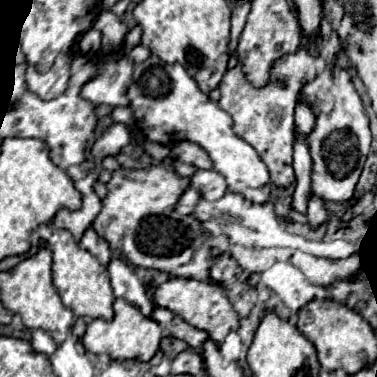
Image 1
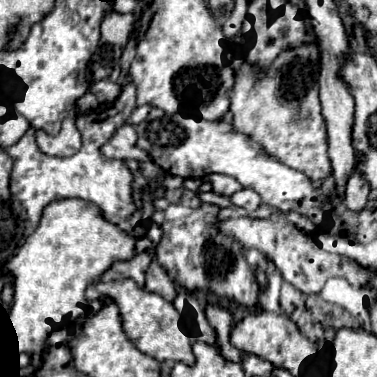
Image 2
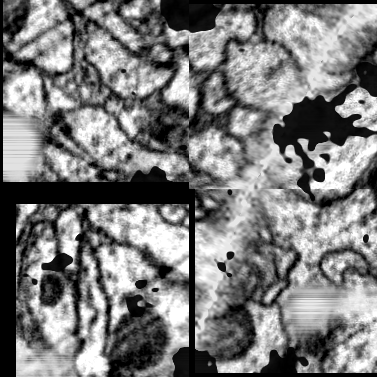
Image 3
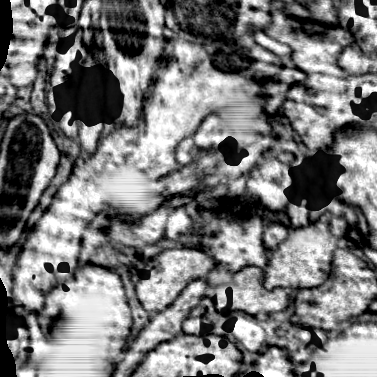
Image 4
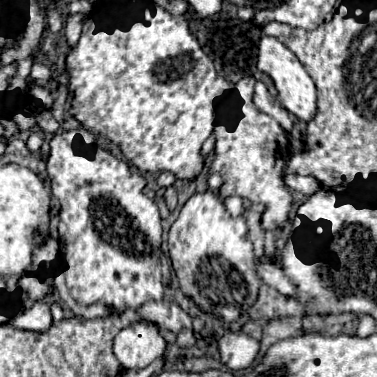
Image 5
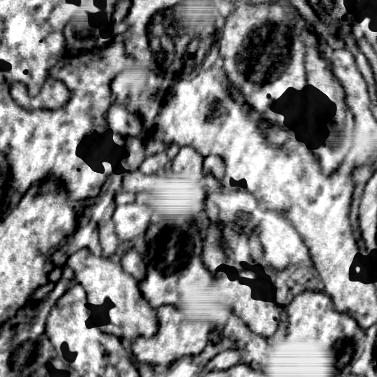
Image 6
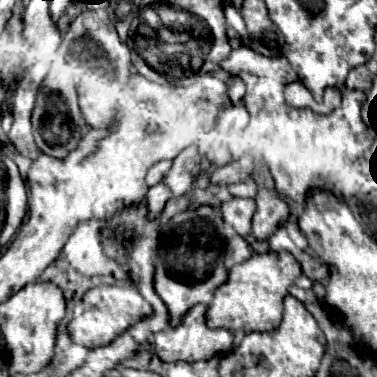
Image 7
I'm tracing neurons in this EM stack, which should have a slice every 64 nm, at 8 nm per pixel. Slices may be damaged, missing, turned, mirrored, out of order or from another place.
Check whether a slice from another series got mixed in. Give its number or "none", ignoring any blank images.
5

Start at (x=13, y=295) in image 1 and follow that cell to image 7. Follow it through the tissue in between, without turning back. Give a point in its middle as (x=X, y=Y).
(x=266, y=365)

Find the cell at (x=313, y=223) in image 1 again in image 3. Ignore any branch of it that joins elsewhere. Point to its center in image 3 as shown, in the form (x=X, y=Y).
(x=68, y=222)

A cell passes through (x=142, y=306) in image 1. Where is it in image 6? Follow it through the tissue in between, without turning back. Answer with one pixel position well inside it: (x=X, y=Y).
(x=130, y=262)

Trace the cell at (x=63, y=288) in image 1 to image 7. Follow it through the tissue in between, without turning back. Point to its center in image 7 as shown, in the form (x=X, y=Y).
(x=254, y=301)

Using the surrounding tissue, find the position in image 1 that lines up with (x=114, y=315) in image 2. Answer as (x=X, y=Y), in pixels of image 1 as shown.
(x=49, y=262)

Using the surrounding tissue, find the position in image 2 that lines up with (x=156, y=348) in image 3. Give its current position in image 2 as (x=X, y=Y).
(x=277, y=71)

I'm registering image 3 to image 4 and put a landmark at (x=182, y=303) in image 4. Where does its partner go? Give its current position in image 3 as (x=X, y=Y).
(x=123, y=38)

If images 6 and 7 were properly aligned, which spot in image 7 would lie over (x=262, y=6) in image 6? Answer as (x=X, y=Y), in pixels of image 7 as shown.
(x=91, y=19)

